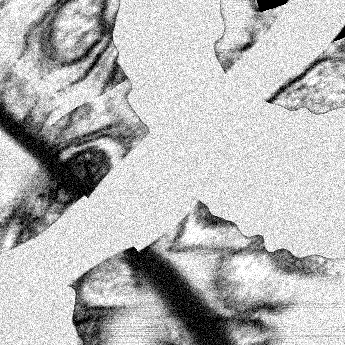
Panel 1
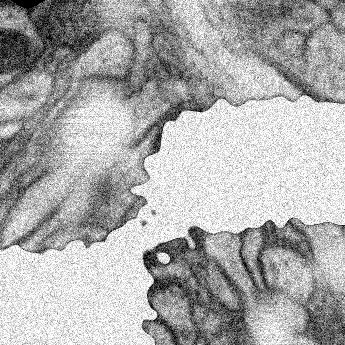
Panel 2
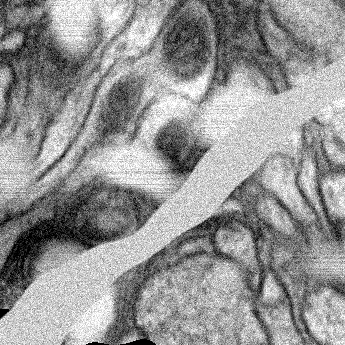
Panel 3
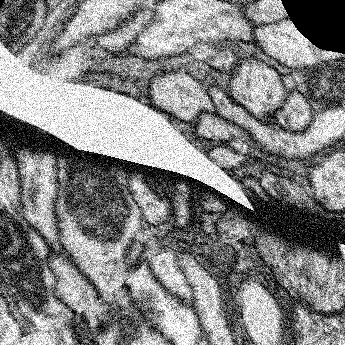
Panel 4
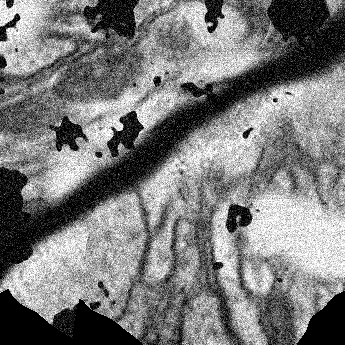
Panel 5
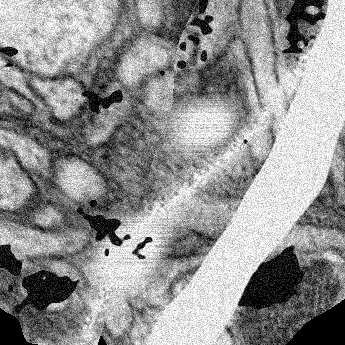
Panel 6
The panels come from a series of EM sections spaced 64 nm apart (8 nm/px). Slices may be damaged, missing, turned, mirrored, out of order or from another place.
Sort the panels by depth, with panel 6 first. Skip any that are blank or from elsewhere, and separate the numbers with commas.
6, 5, 4, 3, 2, 1

